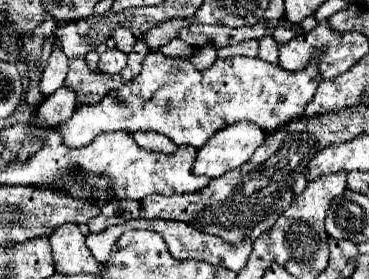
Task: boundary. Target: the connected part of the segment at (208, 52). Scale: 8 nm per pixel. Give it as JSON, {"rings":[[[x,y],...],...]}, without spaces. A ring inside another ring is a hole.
{"rings":[[[210,44],[210,46],[204,46],[204,48],[194,48],[194,56],[190,58],[190,62],[194,64],[196,70],[204,70],[208,66],[212,66],[216,60],[216,48]]]}

